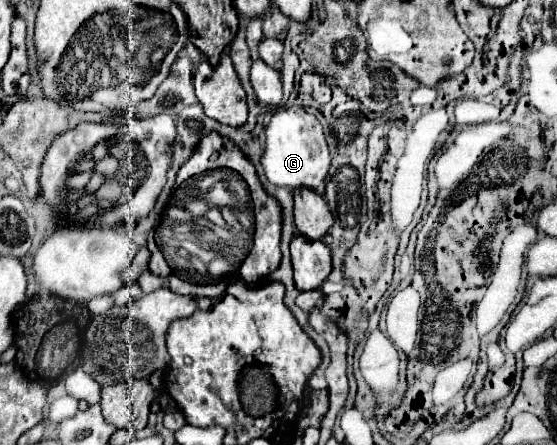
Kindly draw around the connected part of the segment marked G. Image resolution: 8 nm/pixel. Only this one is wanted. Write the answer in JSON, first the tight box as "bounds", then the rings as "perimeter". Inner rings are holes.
{"bounds":[262,107,330,189],"perimeter":[[[288,107],[274,111],[266,127],[266,151],[262,155],[262,167],[268,181],[274,185],[282,185],[288,189],[318,189],[324,183],[330,167],[330,151],[318,119],[310,115],[304,107]]]}

